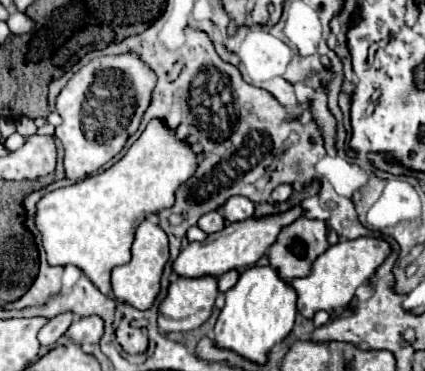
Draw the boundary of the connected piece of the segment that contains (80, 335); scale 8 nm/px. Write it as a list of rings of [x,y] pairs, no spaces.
[[[87,316],[87,318],[75,318],[65,336],[83,346],[83,344],[97,344],[103,336],[103,320],[99,316]]]

